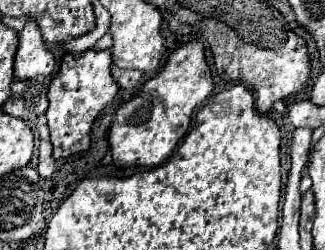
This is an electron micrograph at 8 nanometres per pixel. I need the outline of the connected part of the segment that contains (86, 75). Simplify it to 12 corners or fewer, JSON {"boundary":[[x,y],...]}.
{"boundary":[[111,51],[65,53],[49,85],[53,157],[89,149],[119,91]]}

